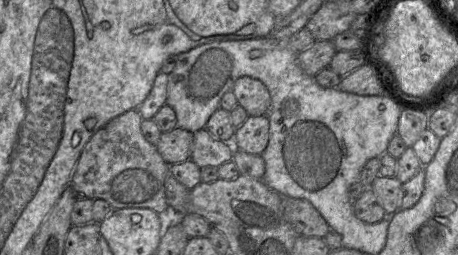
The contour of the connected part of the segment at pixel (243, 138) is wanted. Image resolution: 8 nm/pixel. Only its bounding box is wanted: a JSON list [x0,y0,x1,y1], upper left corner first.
[232,116,268,155]

